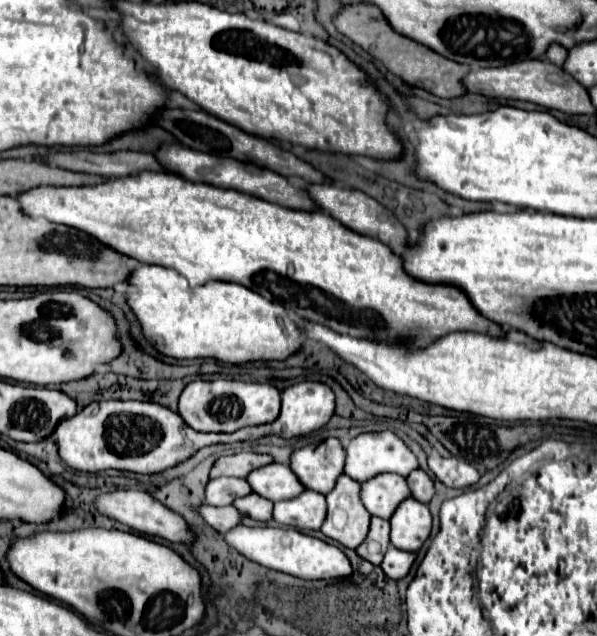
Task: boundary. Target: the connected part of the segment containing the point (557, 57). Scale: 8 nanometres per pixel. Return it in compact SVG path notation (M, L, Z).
M552 44L550 48L548 48L548 60L550 62L554 62L554 64L558 64L558 66L562 66L564 62L566 62L566 56L568 56L568 52L562 48L562 46L558 46L558 44Z

